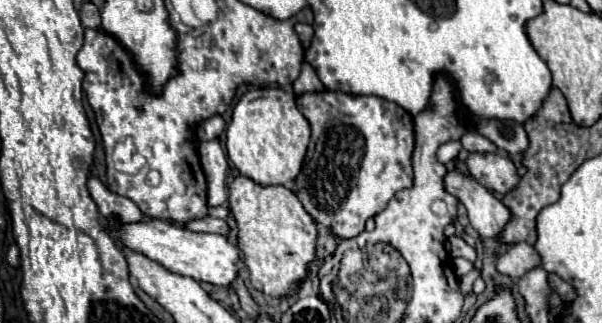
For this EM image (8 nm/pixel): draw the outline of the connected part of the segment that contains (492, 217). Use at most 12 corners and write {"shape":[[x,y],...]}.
{"shape":[[449,171],[447,191],[483,239],[497,239],[511,211],[489,189]]}

